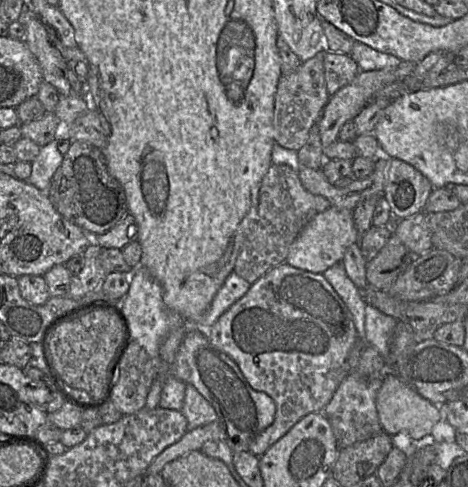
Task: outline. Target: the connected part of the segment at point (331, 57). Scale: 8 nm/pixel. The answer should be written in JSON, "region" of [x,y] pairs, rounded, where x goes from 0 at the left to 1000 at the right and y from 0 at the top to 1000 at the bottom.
{"region":[[[697,103],[690,117],[697,181],[705,197],[750,170],[769,148],[765,131],[741,111]]]}

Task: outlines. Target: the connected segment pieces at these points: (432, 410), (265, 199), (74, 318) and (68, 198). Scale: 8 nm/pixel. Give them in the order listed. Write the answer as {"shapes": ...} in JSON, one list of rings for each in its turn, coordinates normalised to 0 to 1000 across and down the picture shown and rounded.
{"shapes":[[[[825,770],[803,811],[803,840],[818,885],[829,893],[868,887],[889,906],[921,899],[925,875],[942,860],[940,836],[904,817],[844,770]]],[[[581,337],[560,370],[549,446],[504,532],[498,556],[541,583],[575,554],[609,540],[622,501],[647,468],[673,441],[705,423],[694,405],[658,394],[637,355],[620,341]]],[[[231,622],[226,628],[184,628],[150,641],[118,669],[100,676],[88,700],[94,713],[92,727],[135,789],[182,803],[190,815],[209,819],[226,803],[252,725],[269,702],[265,686],[267,663],[239,626]]],[[[154,290],[96,396],[130,444],[192,483],[231,476],[278,441],[265,386],[233,355],[220,312],[182,290]]]]}

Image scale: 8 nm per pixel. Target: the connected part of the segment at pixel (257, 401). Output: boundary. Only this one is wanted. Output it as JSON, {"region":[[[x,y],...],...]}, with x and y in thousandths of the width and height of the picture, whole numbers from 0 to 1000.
{"region":[[[425,676],[400,684],[365,747],[348,743],[342,768],[329,780],[312,819],[310,838],[340,836],[342,811],[355,774],[372,772],[395,789],[412,791],[459,840],[481,883],[481,908],[500,928],[532,926],[536,906],[577,875],[588,858],[590,832],[568,807],[543,801],[504,743],[447,700],[442,682]]]}

